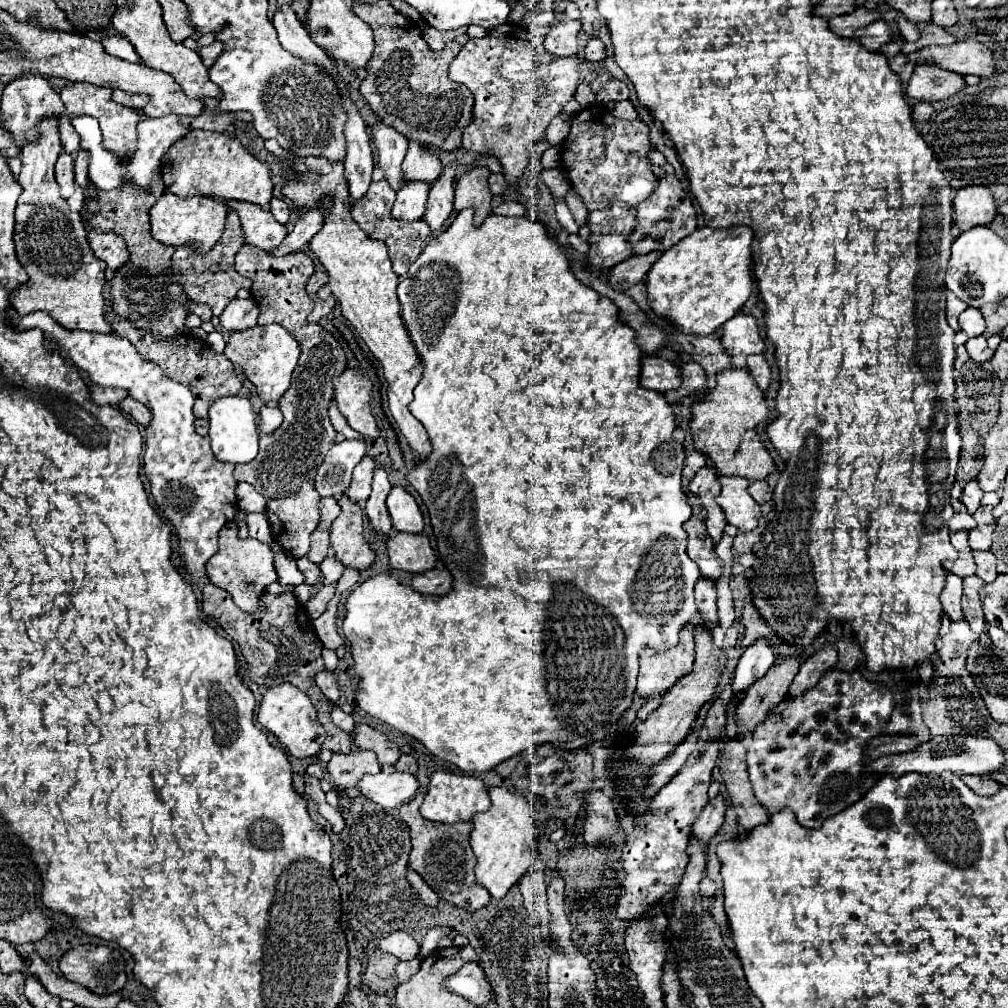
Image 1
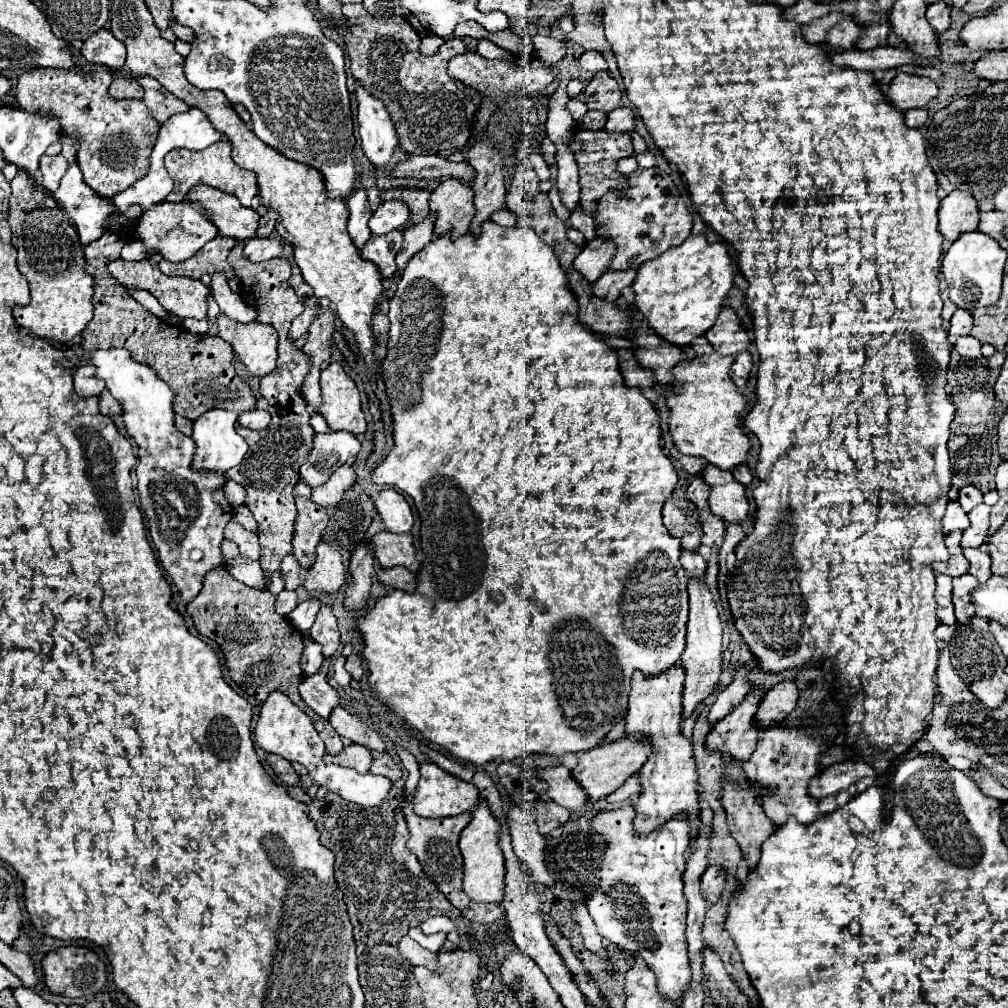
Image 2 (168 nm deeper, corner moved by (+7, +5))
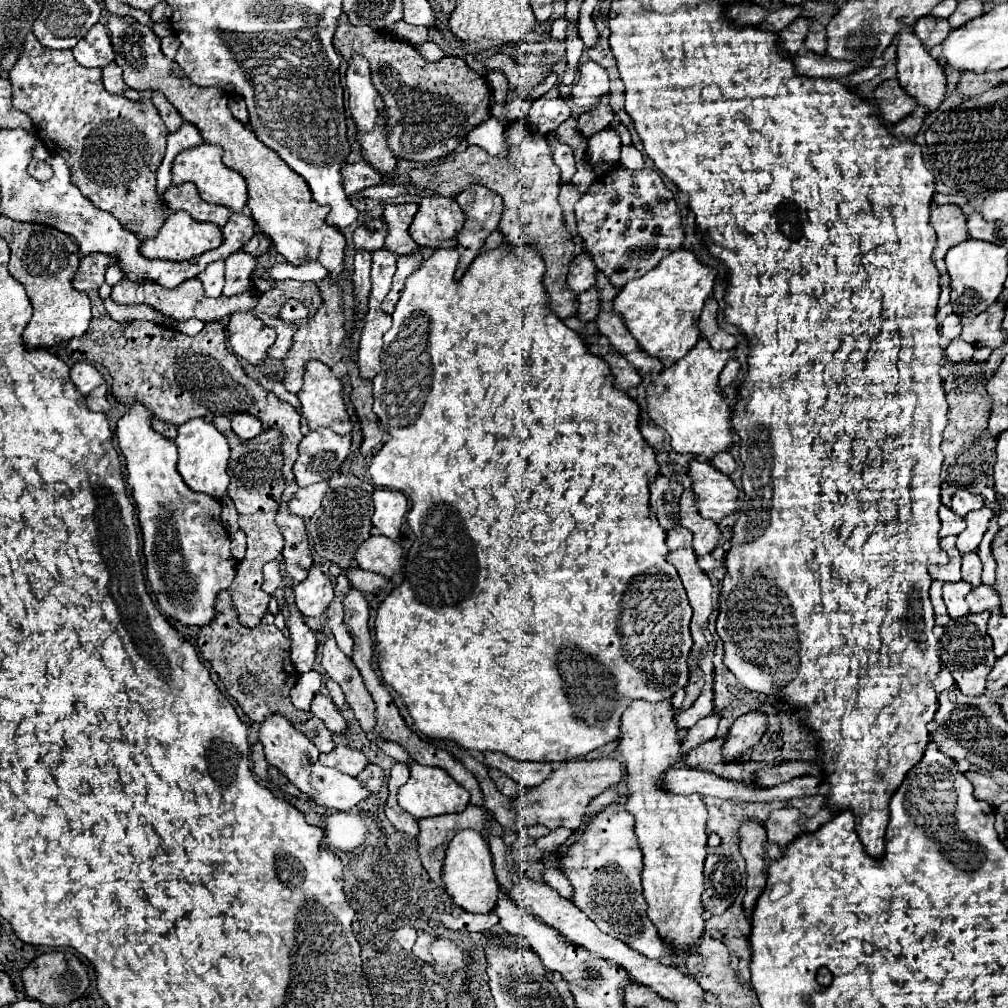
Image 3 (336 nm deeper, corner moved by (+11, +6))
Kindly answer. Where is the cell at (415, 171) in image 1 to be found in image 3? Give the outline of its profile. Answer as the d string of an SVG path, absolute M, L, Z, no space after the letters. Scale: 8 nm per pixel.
M414 202L386 206L384 220L388 226L388 234L386 234L384 248L390 248L390 252L396 252L398 256L406 256L406 254L414 252L414 248L418 248L414 244L414 240L410 240L410 234L408 234L408 226L410 226L416 210L418 210L418 204L414 204Z

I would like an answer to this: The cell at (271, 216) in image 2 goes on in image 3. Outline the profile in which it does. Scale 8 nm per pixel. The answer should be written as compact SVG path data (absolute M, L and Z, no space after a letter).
M256 234L242 250L244 252L250 252L252 256L262 256L262 254L266 254L266 250L268 250L268 246L270 246L270 240L264 236L264 234Z

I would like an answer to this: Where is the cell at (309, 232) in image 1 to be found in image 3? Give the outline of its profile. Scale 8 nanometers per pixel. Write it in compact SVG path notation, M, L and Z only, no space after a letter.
M234 252L228 260L226 260L226 284L224 284L224 296L234 296L234 294L242 294L246 290L252 288L252 280L250 274L256 266L256 258L246 254L246 252Z

